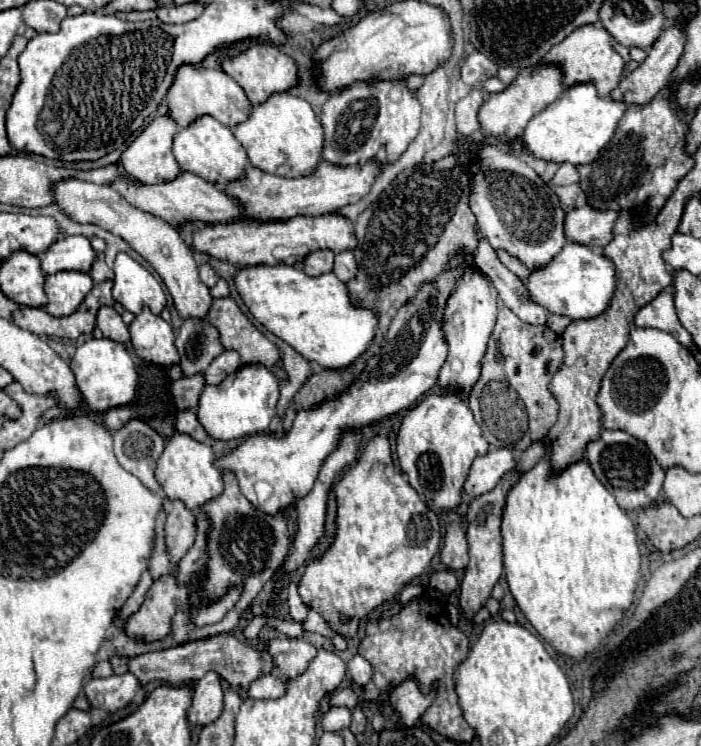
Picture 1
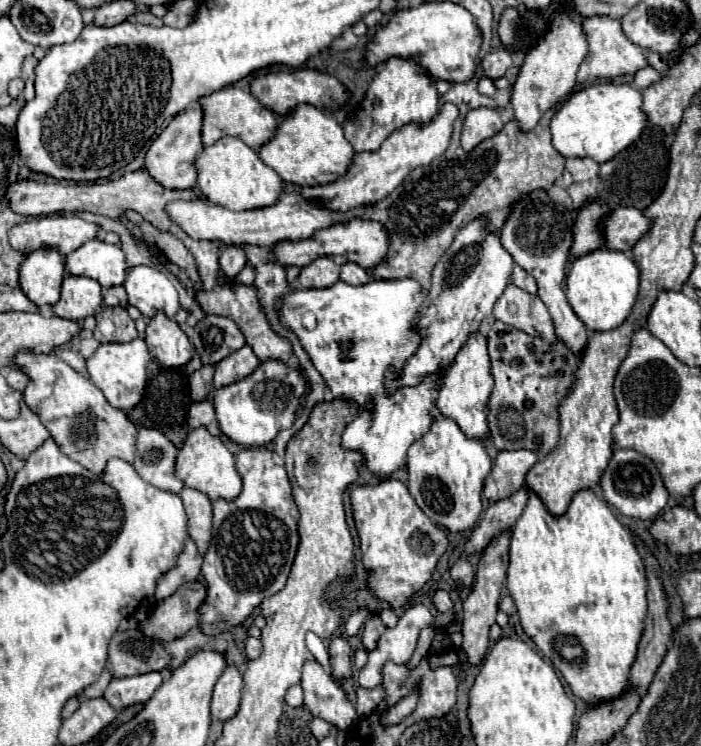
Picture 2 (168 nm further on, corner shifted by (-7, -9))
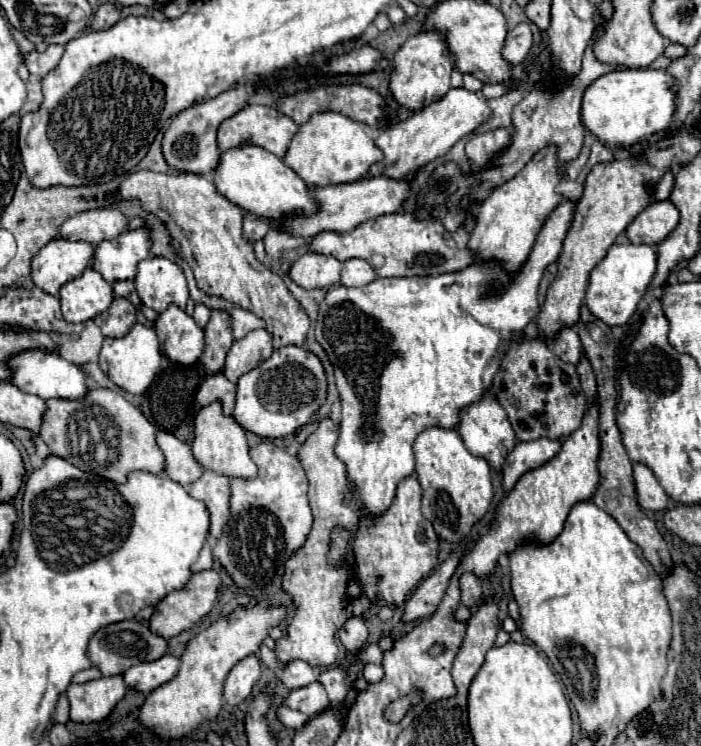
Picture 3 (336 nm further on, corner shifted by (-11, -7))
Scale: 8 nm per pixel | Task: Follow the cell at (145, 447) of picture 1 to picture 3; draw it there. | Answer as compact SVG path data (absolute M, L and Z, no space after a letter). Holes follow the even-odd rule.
M159 431L155 439L165 457L165 477L173 479L179 485L189 485L203 475L203 469L199 467L199 463L195 463L195 457L191 455L191 447L187 443L165 431Z

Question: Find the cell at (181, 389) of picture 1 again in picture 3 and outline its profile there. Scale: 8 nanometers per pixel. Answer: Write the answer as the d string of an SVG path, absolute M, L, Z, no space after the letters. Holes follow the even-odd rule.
M211 311L211 321L205 329L205 349L201 355L201 365L207 375L217 375L223 369L225 355L233 343L231 319L223 311Z

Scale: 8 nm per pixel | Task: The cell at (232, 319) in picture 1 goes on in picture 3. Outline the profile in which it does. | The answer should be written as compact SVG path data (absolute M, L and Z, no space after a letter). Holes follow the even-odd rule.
M137 171L129 173L123 183L119 183L119 187L109 195L117 201L139 199L147 213L157 215L169 231L173 251L193 269L197 287L207 295L223 297L225 301L263 319L265 329L273 337L275 349L283 345L301 347L305 343L309 317L291 297L283 279L255 259L253 245L247 243L241 235L241 209L221 197L209 177L193 173Z

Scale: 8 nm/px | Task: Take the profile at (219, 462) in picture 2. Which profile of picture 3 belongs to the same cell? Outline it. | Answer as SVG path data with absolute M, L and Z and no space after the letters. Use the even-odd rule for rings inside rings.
M211 403L199 409L195 417L195 439L191 443L191 451L195 461L205 471L215 471L223 477L241 477L241 479L255 479L257 467L249 457L249 445L245 437L245 429L233 417L225 417L219 403Z

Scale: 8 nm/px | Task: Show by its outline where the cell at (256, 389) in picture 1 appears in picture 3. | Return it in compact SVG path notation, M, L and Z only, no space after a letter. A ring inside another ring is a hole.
M295 345L279 347L267 361L239 379L233 419L245 431L267 439L279 439L295 433L301 425L305 425L323 405L325 395L327 379L319 357Z

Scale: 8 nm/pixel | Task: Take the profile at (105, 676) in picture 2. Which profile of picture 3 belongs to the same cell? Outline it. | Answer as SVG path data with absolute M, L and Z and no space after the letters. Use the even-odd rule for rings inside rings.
M91 667L91 669L85 669L85 671L79 671L75 677L73 677L73 683L87 683L87 681L93 681L93 679L99 679L103 677L99 667Z

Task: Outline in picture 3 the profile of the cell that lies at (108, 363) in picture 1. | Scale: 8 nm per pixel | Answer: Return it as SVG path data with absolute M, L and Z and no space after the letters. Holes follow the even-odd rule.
M137 323L123 339L105 339L103 341L103 349L99 355L99 367L123 391L141 395L160 372L162 356L155 331Z

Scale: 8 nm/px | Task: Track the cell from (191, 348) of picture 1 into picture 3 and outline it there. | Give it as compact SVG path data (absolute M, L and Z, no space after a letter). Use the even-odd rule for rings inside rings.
M233 307L231 311L227 311L229 317L231 317L231 331L233 331L233 339L241 339L245 337L249 331L253 329L259 329L263 327L263 321L259 317L255 317L251 311L245 311L245 309L239 309L239 307Z

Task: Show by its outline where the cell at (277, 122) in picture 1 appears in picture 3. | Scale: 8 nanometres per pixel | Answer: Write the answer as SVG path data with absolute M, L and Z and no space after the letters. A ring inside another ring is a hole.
M325 111L325 113L311 115L307 123L299 125L283 157L283 163L289 165L307 185L325 187L325 185L337 185L337 183L353 183L365 177L367 169L373 163L377 163L381 157L383 153L363 133L357 121L341 113Z

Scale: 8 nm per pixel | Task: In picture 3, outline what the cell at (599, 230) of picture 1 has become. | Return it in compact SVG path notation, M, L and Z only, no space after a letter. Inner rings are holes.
M669 201L649 203L625 229L625 237L633 245L657 245L679 223L679 211Z

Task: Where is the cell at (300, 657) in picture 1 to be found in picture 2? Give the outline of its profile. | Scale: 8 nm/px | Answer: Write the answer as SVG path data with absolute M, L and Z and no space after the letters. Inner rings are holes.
M307 661L303 667L303 707L319 719L325 719L340 730L347 730L359 717L354 706L345 701L343 691L331 681L317 661ZM354 722L354 723L353 723Z

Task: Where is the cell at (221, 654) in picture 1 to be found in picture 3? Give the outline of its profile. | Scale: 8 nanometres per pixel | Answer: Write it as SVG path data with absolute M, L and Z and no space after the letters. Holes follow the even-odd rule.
M135 619L119 621L119 623L99 629L89 643L89 657L91 657L93 665L97 665L105 677L121 675L123 671L127 671L127 667L133 667L139 663L157 661L165 653L167 653L167 641L159 635L153 635L147 625L143 625Z

